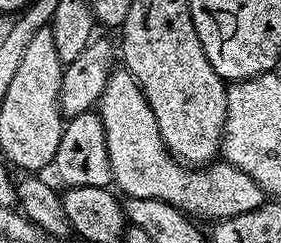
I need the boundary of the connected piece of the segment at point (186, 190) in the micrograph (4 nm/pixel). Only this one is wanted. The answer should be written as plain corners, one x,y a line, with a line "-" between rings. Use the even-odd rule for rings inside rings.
113,68
106,79
98,112
106,131
106,151
110,155
112,179
121,194
138,199
162,199
162,203
170,203
193,219
205,217
208,223
225,221
234,215
246,215
246,211
254,211
264,204
264,188
254,183
246,171
223,159
203,167
189,167
177,161
170,150
164,148
158,121
127,69

